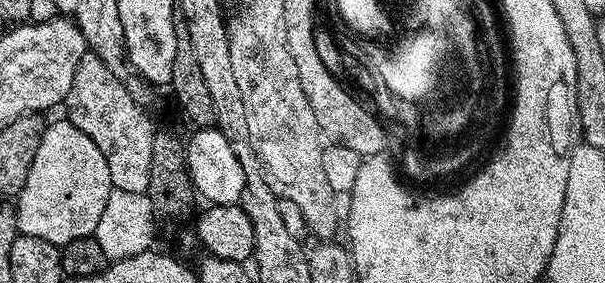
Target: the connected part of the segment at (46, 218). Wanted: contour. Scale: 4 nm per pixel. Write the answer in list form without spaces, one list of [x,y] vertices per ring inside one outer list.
[[[68,118],[46,123],[39,150],[35,150],[35,162],[31,162],[31,170],[27,170],[27,182],[23,182],[16,197],[18,233],[43,238],[43,242],[58,246],[93,236],[113,190],[111,170],[107,170],[103,150]]]

